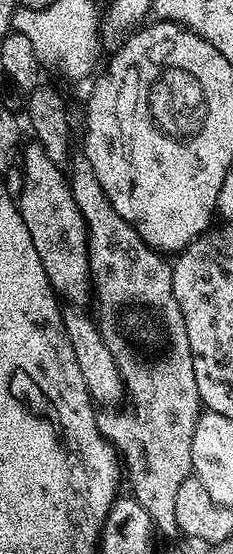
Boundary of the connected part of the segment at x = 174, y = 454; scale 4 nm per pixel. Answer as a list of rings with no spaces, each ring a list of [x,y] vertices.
[[[76,154],[70,160],[70,183],[74,200],[78,202],[78,210],[82,210],[82,218],[84,226],[88,234],[88,270],[92,273],[92,287],[94,289],[94,304],[96,300],[96,312],[94,311],[94,319],[96,325],[100,327],[102,334],[102,342],[106,342],[106,350],[110,350],[111,357],[118,366],[120,377],[124,380],[127,399],[132,399],[132,406],[117,407],[115,410],[104,410],[97,415],[96,425],[98,430],[104,435],[104,439],[108,441],[116,450],[117,457],[122,465],[123,471],[126,473],[126,484],[132,487],[130,492],[131,499],[137,500],[150,514],[155,531],[160,532],[164,536],[176,536],[178,529],[176,519],[174,518],[174,501],[178,494],[178,486],[182,486],[182,482],[186,482],[188,476],[193,475],[192,471],[192,443],[194,442],[194,426],[198,422],[202,405],[200,403],[200,395],[198,394],[198,378],[194,378],[194,358],[190,350],[190,338],[186,338],[186,318],[182,318],[182,310],[178,306],[178,302],[174,298],[174,286],[172,285],[172,264],[169,263],[161,253],[152,248],[140,237],[140,232],[134,230],[134,226],[130,226],[130,222],[126,222],[126,218],[122,218],[122,214],[118,214],[118,210],[114,210],[114,206],[110,202],[110,198],[106,198],[106,190],[102,190],[102,182],[98,182],[98,174],[94,174],[94,166],[90,166],[90,162],[83,154]]]

